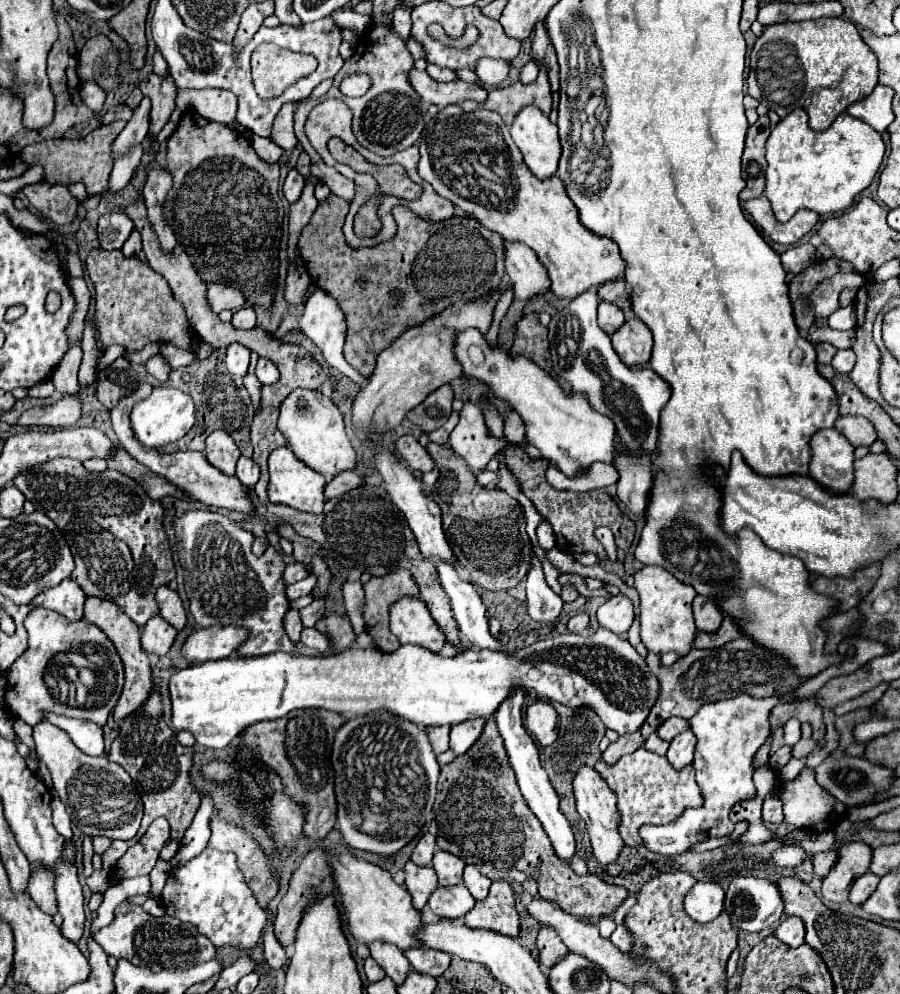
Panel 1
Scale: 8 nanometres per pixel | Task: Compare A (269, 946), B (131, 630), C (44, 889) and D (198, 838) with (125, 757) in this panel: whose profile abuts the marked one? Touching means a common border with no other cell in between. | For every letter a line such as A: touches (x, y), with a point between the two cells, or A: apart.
A: apart
B: touches (139, 709)
C: apart
D: touches (192, 820)

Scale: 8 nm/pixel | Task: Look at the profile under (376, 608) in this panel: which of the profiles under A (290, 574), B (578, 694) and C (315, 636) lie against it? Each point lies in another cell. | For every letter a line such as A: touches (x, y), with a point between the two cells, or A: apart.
A: apart
B: touches (389, 651)
C: apart

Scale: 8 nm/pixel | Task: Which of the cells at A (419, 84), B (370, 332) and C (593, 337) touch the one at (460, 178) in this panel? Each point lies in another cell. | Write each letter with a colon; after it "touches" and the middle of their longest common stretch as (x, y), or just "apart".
A: touches (450, 104)
B: touches (495, 232)
C: touches (583, 292)

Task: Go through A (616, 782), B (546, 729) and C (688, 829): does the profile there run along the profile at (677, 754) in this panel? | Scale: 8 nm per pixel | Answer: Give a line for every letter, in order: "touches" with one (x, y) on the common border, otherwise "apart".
A: touches (674, 766)
B: apart
C: touches (695, 743)

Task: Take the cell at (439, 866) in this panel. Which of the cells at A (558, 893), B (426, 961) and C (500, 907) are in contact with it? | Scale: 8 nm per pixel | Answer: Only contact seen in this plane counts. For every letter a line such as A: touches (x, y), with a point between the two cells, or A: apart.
A: touches (453, 854)
B: apart
C: apart

